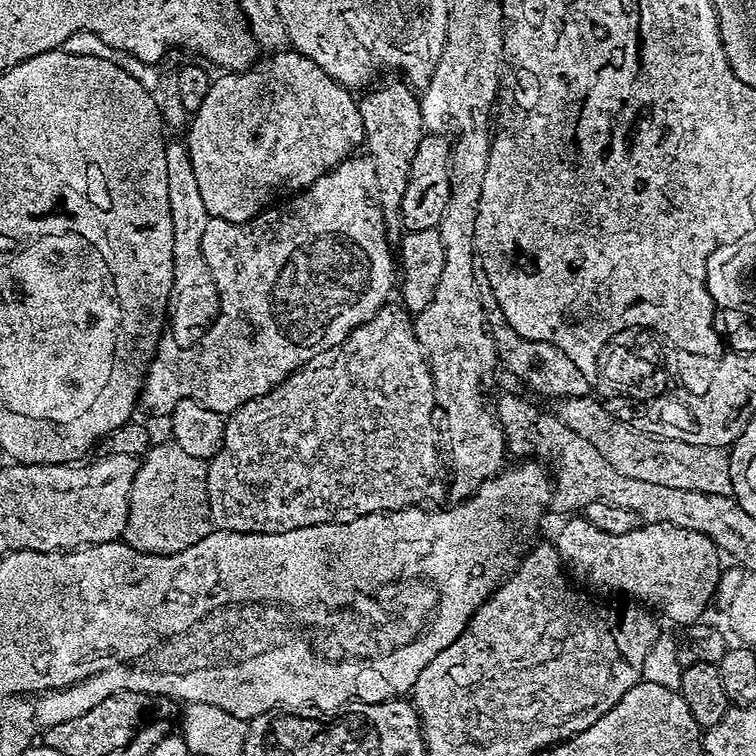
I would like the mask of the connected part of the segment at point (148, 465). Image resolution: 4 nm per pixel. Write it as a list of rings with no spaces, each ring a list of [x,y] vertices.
[[[153,443],[139,461],[136,477],[128,498],[128,523],[122,529],[123,543],[137,552],[153,552],[167,556],[170,552],[186,550],[194,542],[213,531],[208,517],[206,478],[208,465],[198,458],[190,458],[177,444]]]

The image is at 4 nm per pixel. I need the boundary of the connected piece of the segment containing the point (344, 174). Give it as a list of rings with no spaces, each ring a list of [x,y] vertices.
[[[355,158],[341,161],[340,164],[333,165],[332,168],[324,172],[313,184],[295,193],[291,197],[289,204],[284,204],[281,208],[268,206],[261,211],[259,216],[253,220],[247,220],[241,224],[226,222],[222,218],[210,218],[206,222],[206,230],[202,230],[202,258],[206,258],[206,266],[212,275],[212,281],[216,287],[216,299],[218,301],[218,311],[215,313],[216,321],[208,328],[208,333],[197,342],[193,348],[184,348],[181,352],[172,353],[172,348],[168,342],[161,342],[156,347],[156,353],[150,357],[142,387],[140,389],[139,403],[144,404],[152,412],[171,413],[172,407],[180,400],[197,400],[202,406],[221,414],[231,414],[240,408],[247,400],[258,398],[266,394],[274,386],[278,386],[287,378],[291,372],[296,372],[302,366],[311,365],[319,361],[323,352],[331,353],[339,349],[346,337],[362,322],[366,322],[380,308],[385,307],[388,291],[393,291],[392,272],[394,276],[394,264],[392,268],[391,256],[388,254],[388,242],[384,238],[384,223],[386,218],[380,211],[375,199],[370,195],[370,184],[366,179],[366,172],[360,169],[360,164]]]

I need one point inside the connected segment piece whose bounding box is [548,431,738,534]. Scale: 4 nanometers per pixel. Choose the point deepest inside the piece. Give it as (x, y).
(584, 478)

